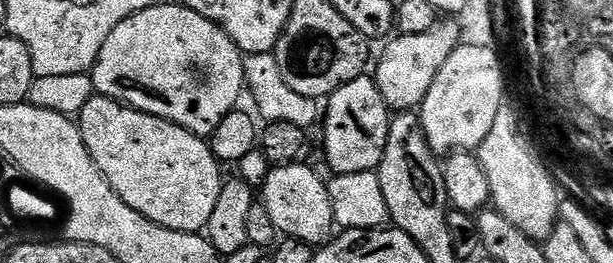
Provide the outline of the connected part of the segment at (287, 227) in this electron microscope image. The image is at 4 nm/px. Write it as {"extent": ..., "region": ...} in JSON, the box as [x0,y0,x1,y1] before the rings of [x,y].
{"extent":[261,161,336,245],"region":[[[300,161],[272,166],[261,188],[261,202],[265,209],[269,209],[269,217],[280,236],[302,243],[323,245],[332,238],[331,227],[336,226],[333,205],[329,201],[329,189],[324,176],[319,176],[305,164]]]}

